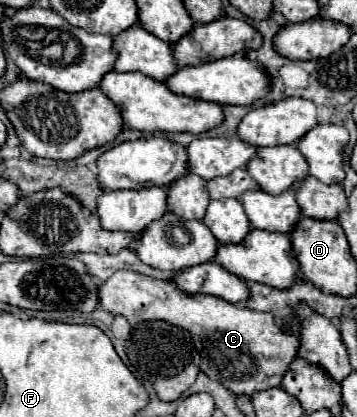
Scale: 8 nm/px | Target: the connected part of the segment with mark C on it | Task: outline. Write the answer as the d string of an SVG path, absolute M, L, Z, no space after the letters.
M117 271L99 289L101 307L125 317L131 325L139 321L167 321L191 333L191 341L201 355L201 371L219 381L235 395L253 395L257 391L281 387L291 361L299 353L299 337L279 327L271 313L251 311L227 303L213 295L185 293L173 281L159 281L135 271Z

